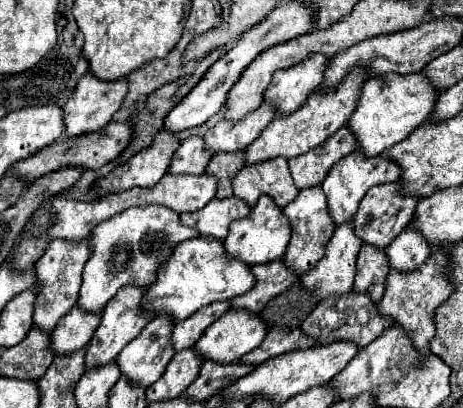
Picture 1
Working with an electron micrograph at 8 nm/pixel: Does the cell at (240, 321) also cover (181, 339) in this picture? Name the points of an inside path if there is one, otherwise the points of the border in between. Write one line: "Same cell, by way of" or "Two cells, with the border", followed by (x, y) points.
Two cells, with the border (193, 349), (193, 346), (206, 332), (206, 329), (212, 326), (213, 322), (216, 322), (230, 309)

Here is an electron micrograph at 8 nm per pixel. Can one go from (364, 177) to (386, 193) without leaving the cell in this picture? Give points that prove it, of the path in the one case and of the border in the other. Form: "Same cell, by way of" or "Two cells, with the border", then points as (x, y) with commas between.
Two cells, with the border (352, 221), (361, 200), (363, 200), (365, 194), (373, 186), (398, 182)

